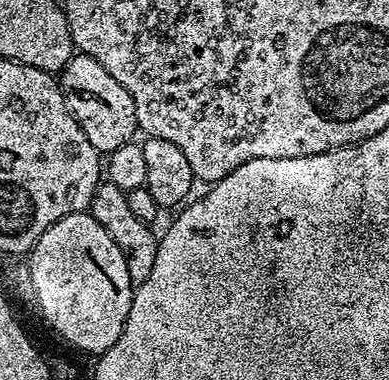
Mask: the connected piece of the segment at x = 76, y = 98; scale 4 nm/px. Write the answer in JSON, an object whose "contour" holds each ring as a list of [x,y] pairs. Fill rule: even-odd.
{"contour":[[[74,54],[58,79],[64,89],[68,109],[76,115],[76,121],[82,126],[90,146],[94,146],[97,152],[107,154],[118,150],[118,146],[133,143],[135,136],[132,135],[138,132],[134,98],[103,65],[92,56]]]}

